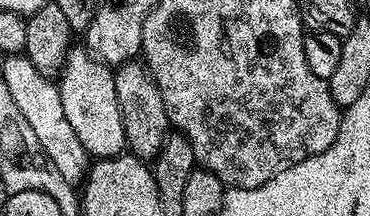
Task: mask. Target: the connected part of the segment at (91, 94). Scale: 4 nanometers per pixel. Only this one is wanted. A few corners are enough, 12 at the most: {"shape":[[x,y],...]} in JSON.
{"shape":[[71,48],[57,82],[91,158],[127,148],[114,69]]}

